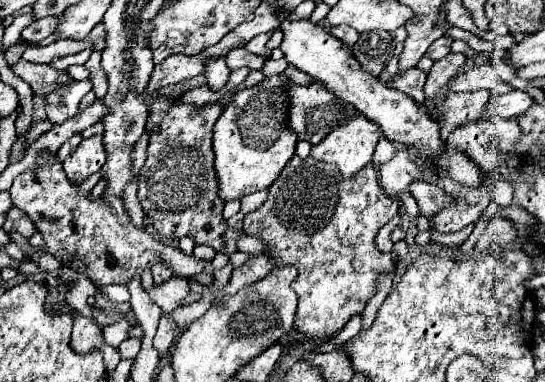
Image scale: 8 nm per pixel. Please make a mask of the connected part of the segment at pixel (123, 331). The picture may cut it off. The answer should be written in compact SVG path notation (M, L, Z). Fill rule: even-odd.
M123 317L121 321L117 323L111 323L103 329L103 337L105 337L105 343L111 345L111 347L117 347L121 341L125 341L129 337L129 329L131 329L131 323Z

